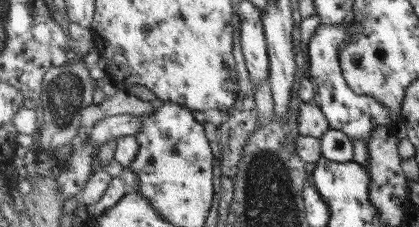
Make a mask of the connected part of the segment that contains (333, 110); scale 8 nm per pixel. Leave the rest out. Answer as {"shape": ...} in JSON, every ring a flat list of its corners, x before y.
{"shape":[[353,21,342,24,320,24,306,45,309,53,309,73,311,81,317,86,317,103,325,111,326,118,329,118,331,128,342,130,352,140,360,139,367,144,377,126,384,125,392,129,398,120,377,98,356,94,345,79,339,50,353,37,352,31]]}

